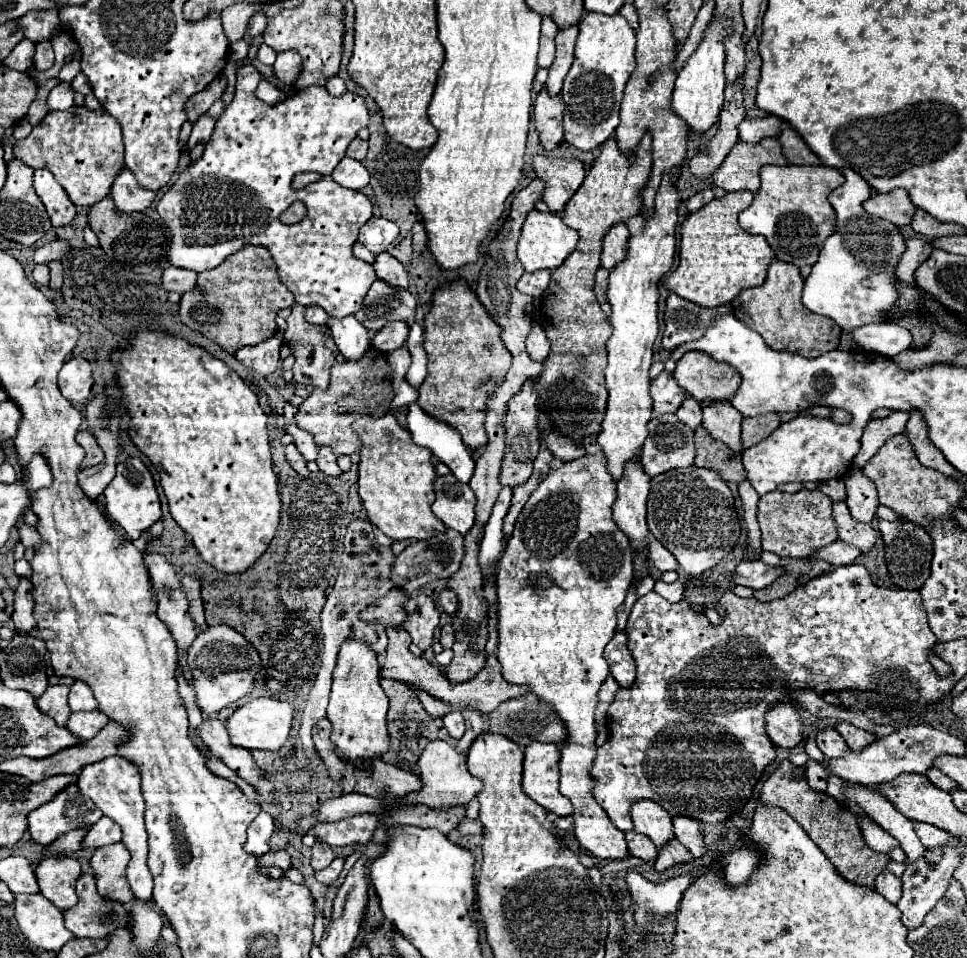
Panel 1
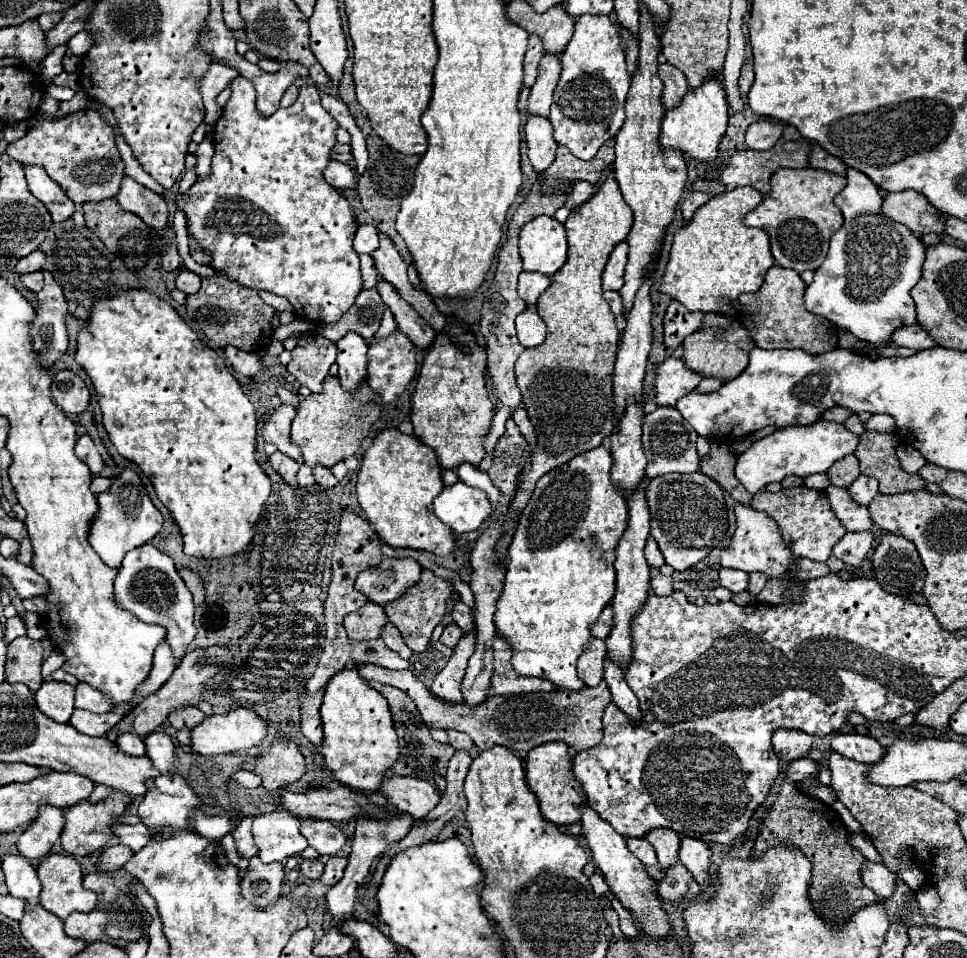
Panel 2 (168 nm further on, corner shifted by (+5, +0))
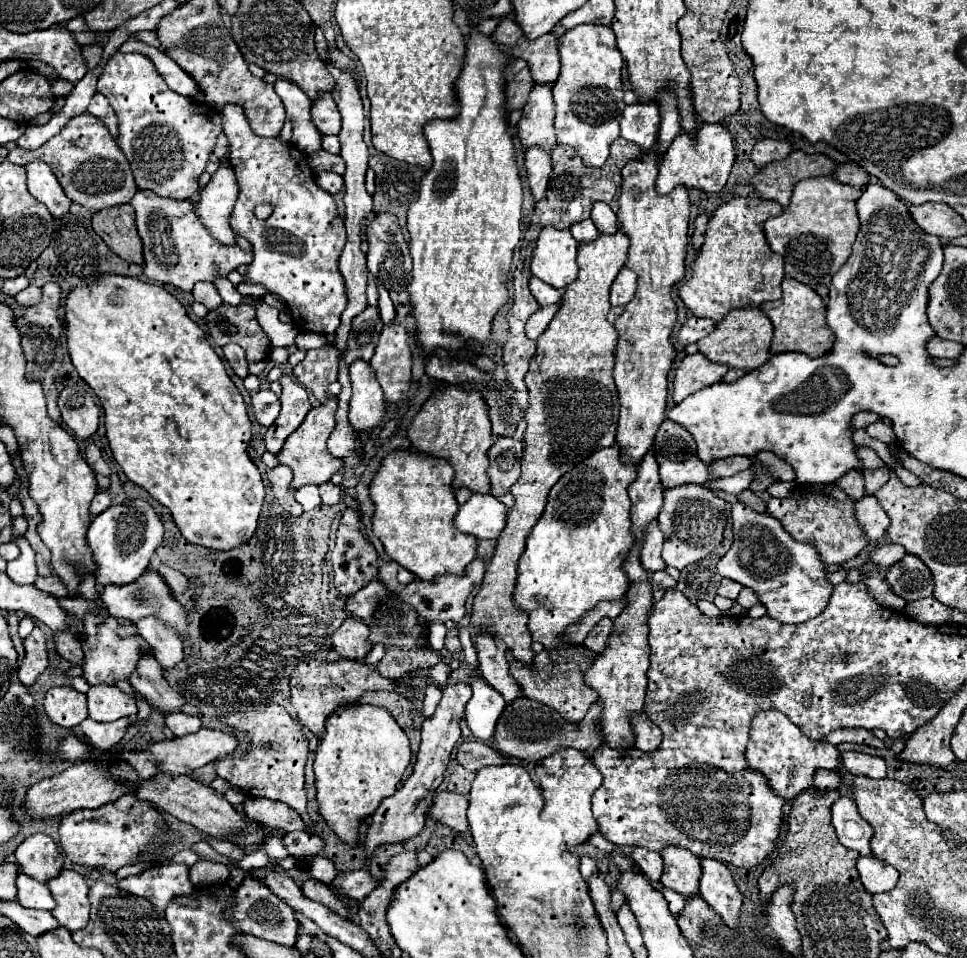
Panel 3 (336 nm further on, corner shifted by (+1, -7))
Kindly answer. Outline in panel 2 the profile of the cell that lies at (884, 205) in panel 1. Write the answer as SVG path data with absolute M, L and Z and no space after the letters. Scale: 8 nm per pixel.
M917 191L887 193L883 203L883 213L903 223L917 235L945 231L945 215L933 209L929 199L921 197L921 193Z

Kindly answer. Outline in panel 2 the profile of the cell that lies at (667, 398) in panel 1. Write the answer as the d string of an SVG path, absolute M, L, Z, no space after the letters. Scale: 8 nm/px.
M669 357L659 369L657 369L657 377L655 377L655 387L657 387L657 405L675 405L675 401L679 397L683 397L685 393L693 391L699 381L703 379L703 373L691 371L683 359L675 359Z

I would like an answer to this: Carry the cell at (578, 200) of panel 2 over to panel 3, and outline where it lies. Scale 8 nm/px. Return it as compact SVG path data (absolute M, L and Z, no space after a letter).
M605 202L593 204L593 208L591 208L591 220L593 220L593 224L595 224L601 232L609 232L609 234L611 234L611 232L615 232L615 230L619 228L615 212L613 212L611 206L605 204Z

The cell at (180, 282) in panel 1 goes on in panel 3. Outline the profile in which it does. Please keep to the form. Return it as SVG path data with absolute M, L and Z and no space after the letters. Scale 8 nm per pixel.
M197 282L197 284L193 286L191 294L193 294L195 302L205 304L207 308L217 308L217 306L223 302L221 296L219 296L219 292L217 292L217 288L215 288L211 282Z

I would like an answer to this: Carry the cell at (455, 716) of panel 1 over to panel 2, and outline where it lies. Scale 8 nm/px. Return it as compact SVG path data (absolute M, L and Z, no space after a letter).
M447 731L449 733L449 743L455 747L455 749L461 749L461 751L471 751L475 747L473 739L465 733L457 733L457 731Z

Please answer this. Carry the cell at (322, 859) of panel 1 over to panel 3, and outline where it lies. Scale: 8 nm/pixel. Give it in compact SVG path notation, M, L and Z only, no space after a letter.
M309 878L309 880L307 880L303 886L301 886L301 890L303 890L303 894L305 894L307 898L317 900L317 902L321 902L321 904L329 906L333 912L341 914L343 918L349 918L347 908L337 908L339 900L337 900L337 896L333 894L333 890L331 890L327 884L323 884L323 882L315 880L315 878Z

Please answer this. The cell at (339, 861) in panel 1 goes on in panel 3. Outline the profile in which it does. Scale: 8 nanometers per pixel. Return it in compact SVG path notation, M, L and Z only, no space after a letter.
M351 870L337 874L337 878L331 882L331 888L349 898L363 900L375 888L375 880L367 870Z

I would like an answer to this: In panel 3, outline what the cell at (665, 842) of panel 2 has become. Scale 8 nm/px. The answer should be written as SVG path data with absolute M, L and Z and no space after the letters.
M677 846L663 848L661 856L665 862L665 872L661 876L661 882L667 888L683 894L685 898L695 894L699 890L699 876L701 876L699 858L693 856L689 850Z

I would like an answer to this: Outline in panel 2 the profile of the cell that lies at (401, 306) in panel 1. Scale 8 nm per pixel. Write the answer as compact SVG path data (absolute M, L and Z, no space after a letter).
M377 289L361 291L355 303L349 307L349 311L333 325L319 325L319 333L329 341L339 341L341 337L345 337L345 333L353 331L361 335L365 341L369 341L379 329L383 311L385 303L379 297Z

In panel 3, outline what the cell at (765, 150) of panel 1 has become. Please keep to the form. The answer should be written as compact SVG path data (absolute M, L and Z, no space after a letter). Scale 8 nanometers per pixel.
M793 150L785 160L769 162L757 170L751 178L751 186L757 196L779 202L783 208L789 204L793 186L799 180L811 176L829 176L835 170L835 162L825 154L807 154L803 150Z

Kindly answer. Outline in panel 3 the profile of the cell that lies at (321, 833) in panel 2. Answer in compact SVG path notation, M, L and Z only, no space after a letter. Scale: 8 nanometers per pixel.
M289 832L285 834L285 846L293 858L301 858L321 852L325 848L325 842L321 836L311 832Z

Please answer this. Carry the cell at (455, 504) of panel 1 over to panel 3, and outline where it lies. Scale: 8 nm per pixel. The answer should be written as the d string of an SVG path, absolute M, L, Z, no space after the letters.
M473 494L455 514L455 528L477 540L495 540L505 528L505 506L491 494Z

